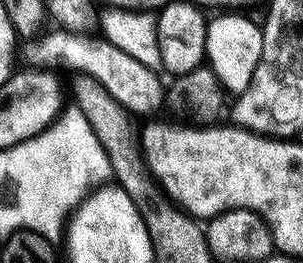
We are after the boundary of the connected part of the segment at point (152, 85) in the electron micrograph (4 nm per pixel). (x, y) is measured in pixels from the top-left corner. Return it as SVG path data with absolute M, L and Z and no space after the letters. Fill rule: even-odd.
M61 29L47 30L39 34L33 41L26 41L20 47L20 59L30 69L54 69L57 63L62 67L75 67L78 73L90 75L104 89L108 89L110 96L131 113L137 111L154 111L164 103L164 83L158 80L159 72L153 67L140 65L134 57L128 57L116 45L112 45L104 37L98 39L91 34L78 35L75 31ZM47 34L47 35L46 35Z

